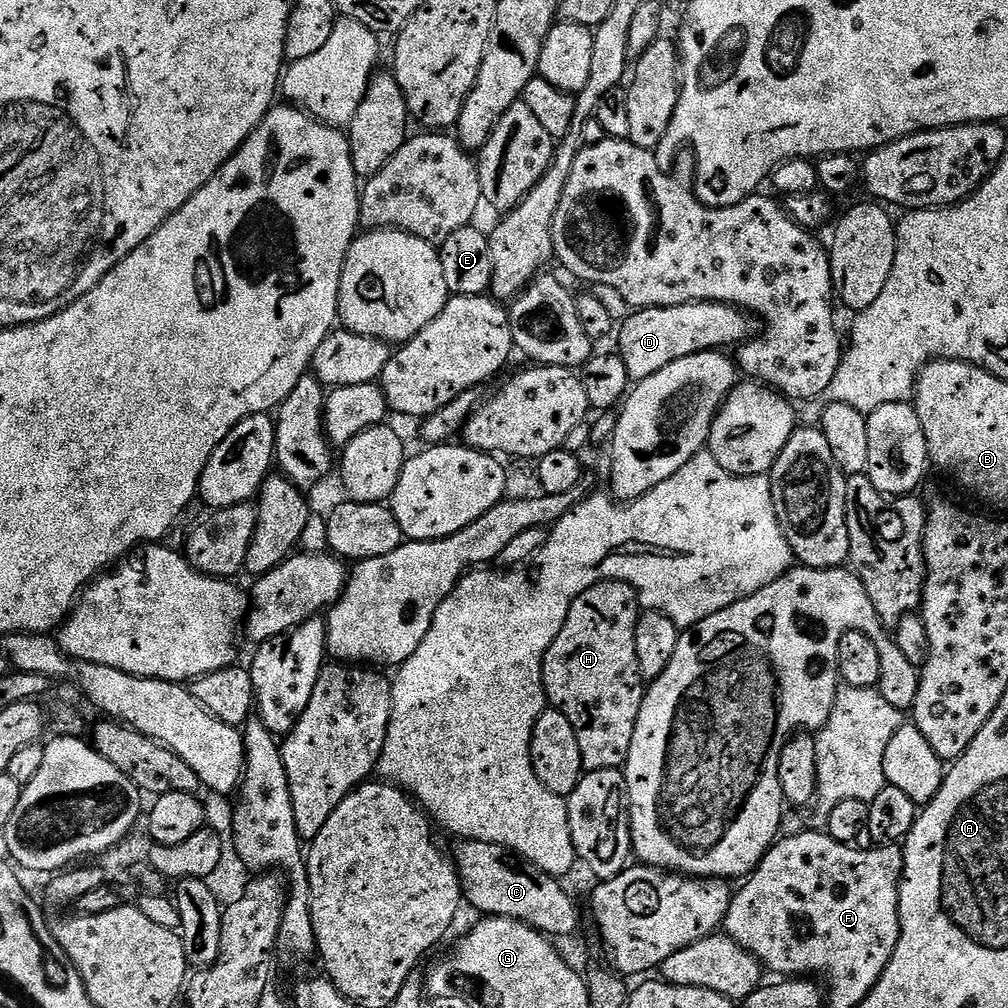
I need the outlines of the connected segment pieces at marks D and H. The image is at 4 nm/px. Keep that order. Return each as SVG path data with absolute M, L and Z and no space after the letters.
M697 302L694 304L679 304L678 306L670 306L669 308L642 308L633 311L628 319L623 321L618 328L618 336L620 332L620 348L618 354L622 358L622 362L626 362L626 374L629 381L639 382L650 378L650 374L658 374L658 370L662 370L662 366L670 366L670 362L674 362L678 358L686 358L690 354L698 354L699 352L710 352L713 350L728 350L728 347L739 346L744 343L753 335L752 323L754 324L753 317L749 313L739 309L734 304L717 304L715 302Z
M604 580L590 586L570 606L562 634L544 659L544 694L547 703L558 709L574 726L578 750L582 750L585 772L623 769L638 710L642 710L646 681L638 666L634 634L641 614L640 597L621 580Z

